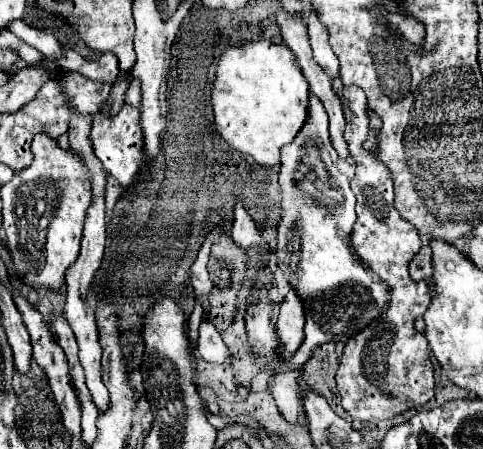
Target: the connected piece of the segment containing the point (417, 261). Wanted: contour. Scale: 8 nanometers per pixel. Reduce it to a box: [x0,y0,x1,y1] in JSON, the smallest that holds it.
[410,244,432,282]

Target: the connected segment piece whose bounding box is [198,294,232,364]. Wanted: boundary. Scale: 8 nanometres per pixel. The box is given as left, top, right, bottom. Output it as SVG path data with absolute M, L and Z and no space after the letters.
M204 294L200 298L200 304L202 304L202 324L200 324L200 338L198 338L198 354L200 358L204 358L206 362L218 362L218 364L224 364L226 360L230 360L230 352L220 336L220 332L212 326L210 322L210 316L208 316L208 310L210 310L210 302L208 302L208 294Z

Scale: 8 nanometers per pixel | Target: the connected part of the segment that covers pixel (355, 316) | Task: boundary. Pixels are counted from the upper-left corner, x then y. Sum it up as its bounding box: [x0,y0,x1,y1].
[270,96,390,422]

